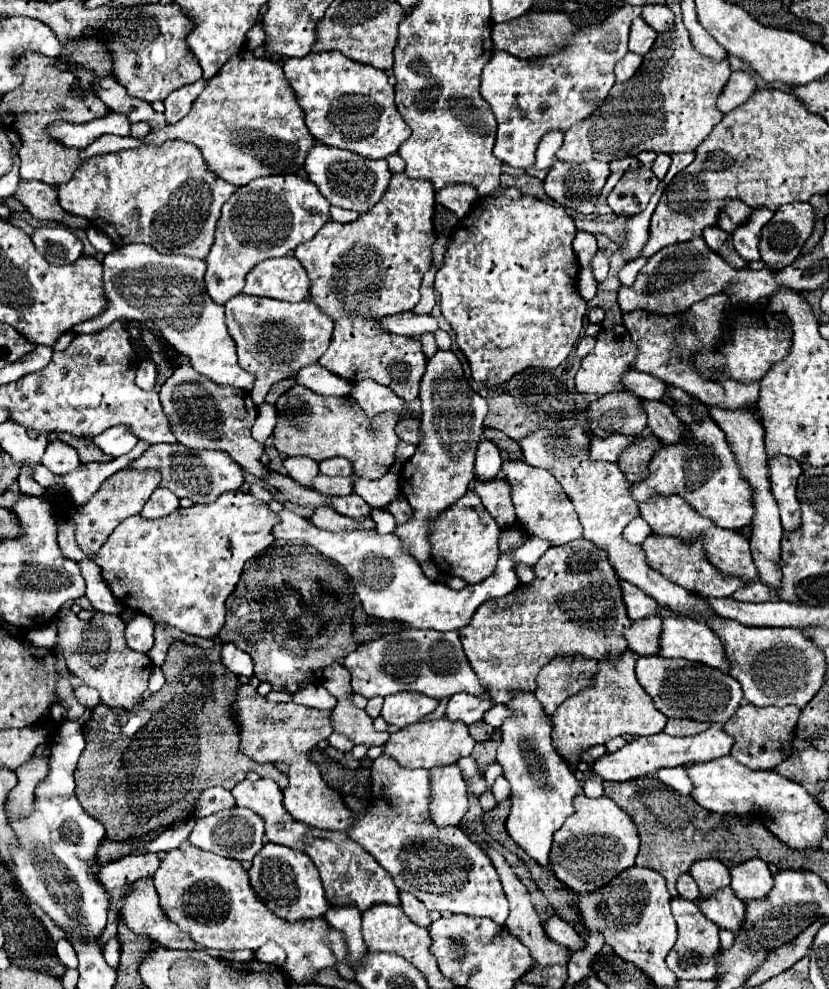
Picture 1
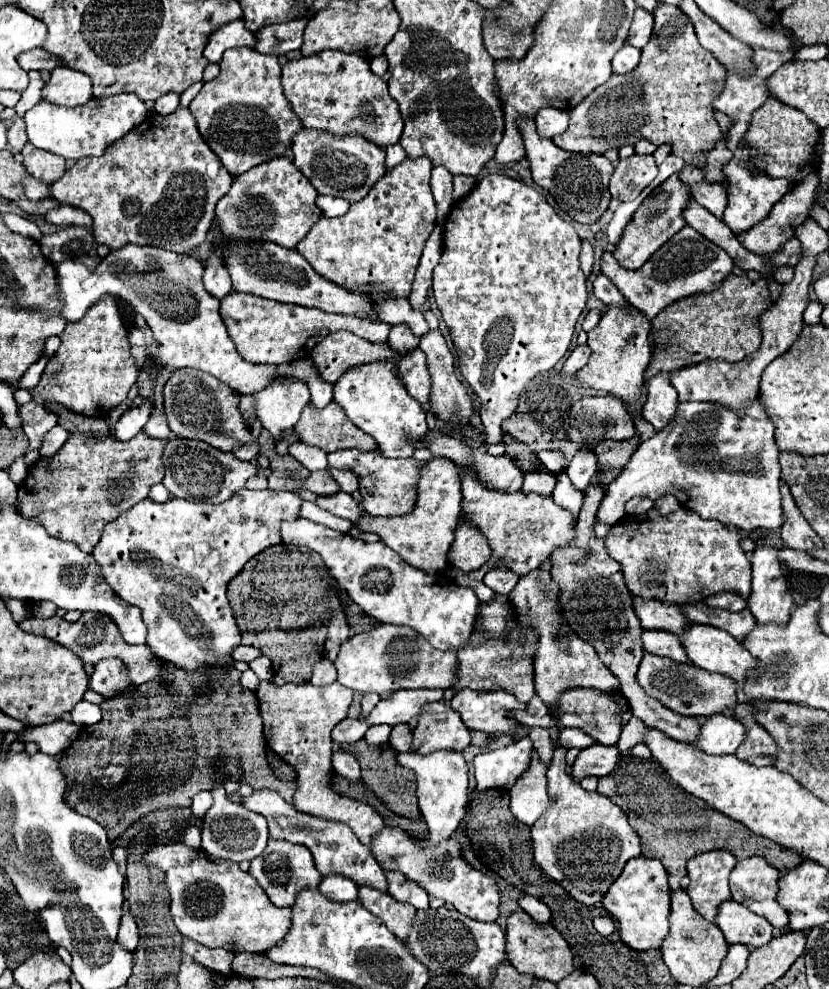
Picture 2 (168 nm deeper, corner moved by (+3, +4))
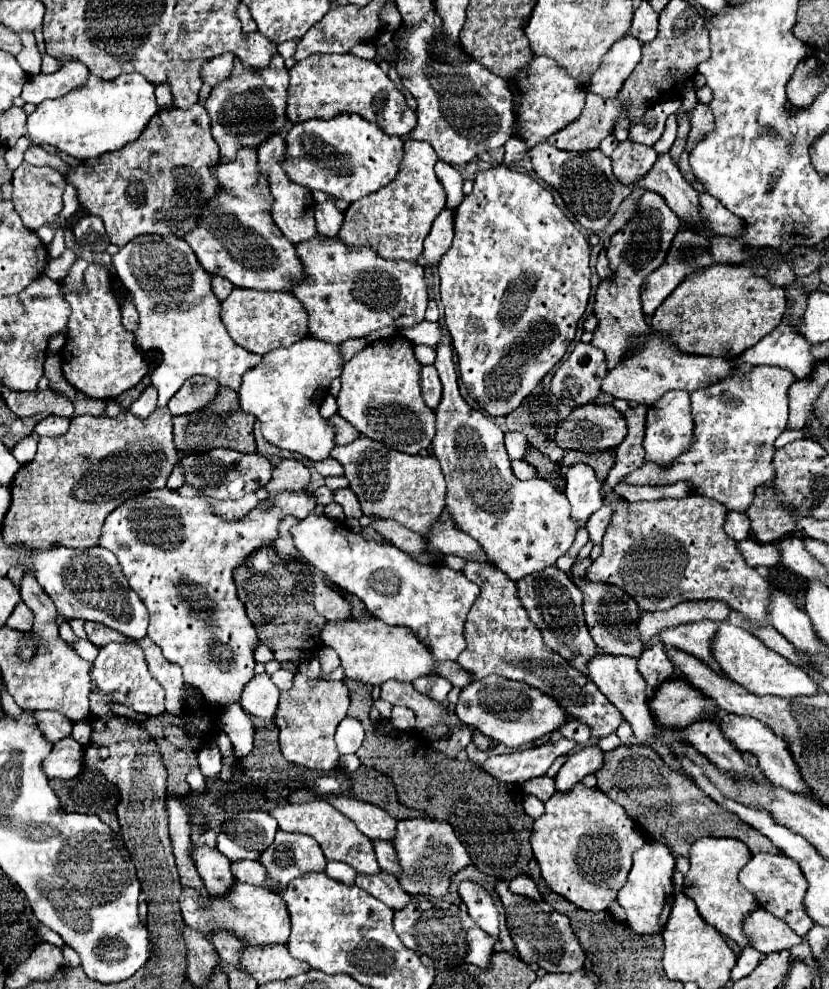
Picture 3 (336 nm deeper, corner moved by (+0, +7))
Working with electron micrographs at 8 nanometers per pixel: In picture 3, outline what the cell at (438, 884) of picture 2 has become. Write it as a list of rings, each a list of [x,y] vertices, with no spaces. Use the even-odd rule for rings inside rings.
[[[464,880],[458,884],[458,894],[468,908],[468,914],[474,922],[488,934],[498,936],[498,910],[494,906],[492,896],[478,884]]]

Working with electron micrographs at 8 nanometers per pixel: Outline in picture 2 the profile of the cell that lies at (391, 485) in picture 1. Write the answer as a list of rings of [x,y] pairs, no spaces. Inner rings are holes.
[[[329,469],[329,473],[331,473],[331,477],[339,483],[341,491],[345,491],[345,493],[355,493],[355,491],[359,489],[359,485],[357,485],[357,477],[355,477],[351,471]]]

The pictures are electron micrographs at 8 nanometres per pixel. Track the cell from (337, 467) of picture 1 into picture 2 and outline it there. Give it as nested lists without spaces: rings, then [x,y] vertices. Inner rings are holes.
[[[359,449],[333,451],[327,457],[329,457],[329,467],[349,469],[359,477],[359,493],[363,495],[363,501],[365,501],[365,503],[361,503],[361,507],[369,515],[373,515],[373,517],[399,517],[399,515],[407,515],[415,507],[417,481],[421,477],[419,473],[421,473],[425,461],[417,461],[413,457],[389,459],[377,451],[365,453]]]

